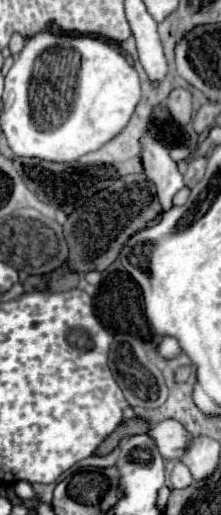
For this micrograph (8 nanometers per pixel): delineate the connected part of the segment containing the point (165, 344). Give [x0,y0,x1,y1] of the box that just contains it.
[156,338,182,360]

